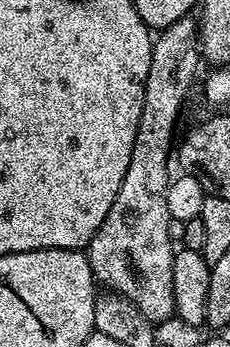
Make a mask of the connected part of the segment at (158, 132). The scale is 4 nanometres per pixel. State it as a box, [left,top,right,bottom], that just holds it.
[85,16,201,324]

